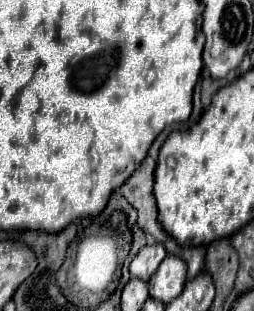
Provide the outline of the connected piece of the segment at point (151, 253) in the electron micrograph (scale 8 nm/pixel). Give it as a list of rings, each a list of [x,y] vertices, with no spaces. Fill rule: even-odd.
[[[160,242],[148,244],[144,246],[134,260],[130,262],[130,276],[132,278],[140,278],[140,280],[148,280],[160,266],[160,262],[166,258],[166,250]]]

